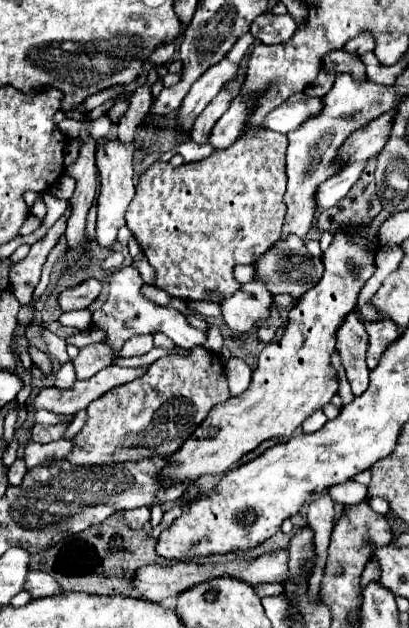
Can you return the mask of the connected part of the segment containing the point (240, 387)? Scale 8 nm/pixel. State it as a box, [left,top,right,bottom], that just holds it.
[225,359,251,397]

